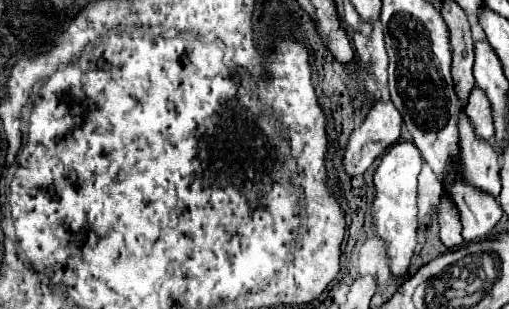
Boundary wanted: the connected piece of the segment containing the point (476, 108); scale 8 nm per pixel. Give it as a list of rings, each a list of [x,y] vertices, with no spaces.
[[[471,91],[471,99],[465,107],[465,113],[471,121],[471,127],[479,139],[491,139],[493,127],[491,127],[491,107],[487,107],[487,99],[483,99],[483,91]]]

